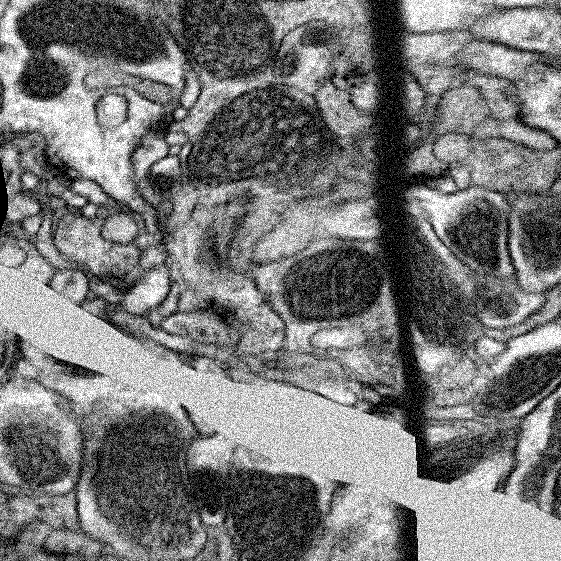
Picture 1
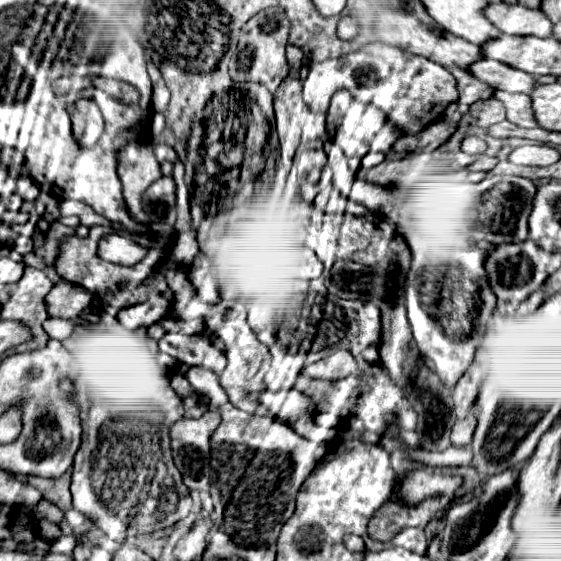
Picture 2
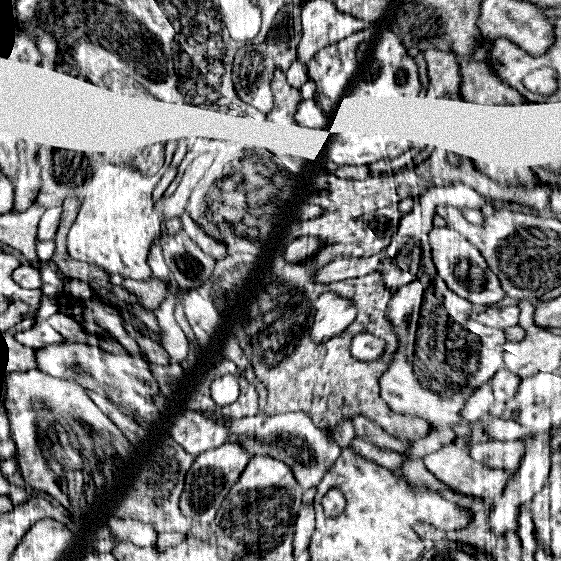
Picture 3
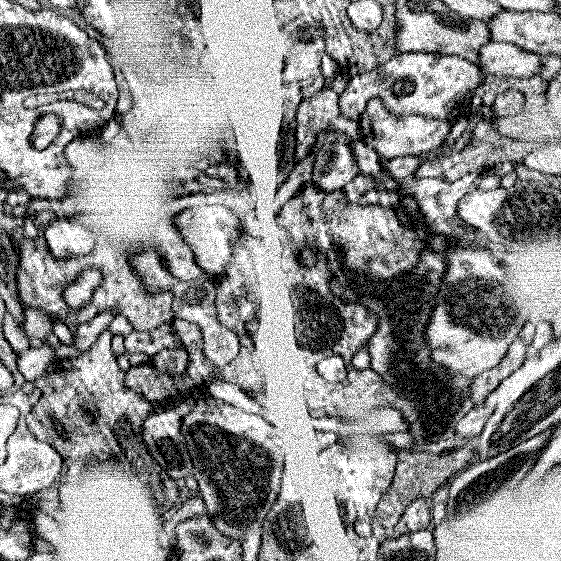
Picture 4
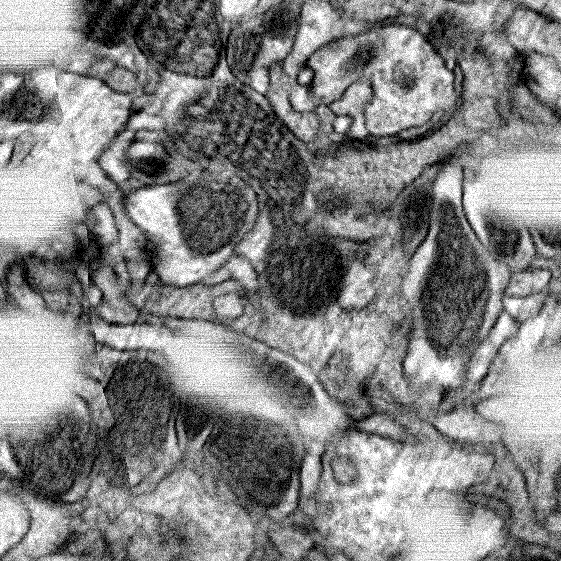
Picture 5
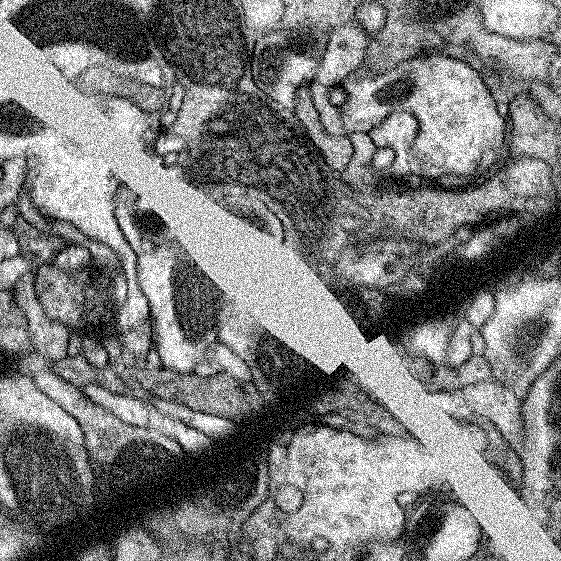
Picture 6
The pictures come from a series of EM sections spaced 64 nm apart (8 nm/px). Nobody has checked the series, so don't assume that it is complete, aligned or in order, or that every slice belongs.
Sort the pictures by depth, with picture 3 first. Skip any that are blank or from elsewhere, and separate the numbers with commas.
3, 5, 6, 1, 2, 4

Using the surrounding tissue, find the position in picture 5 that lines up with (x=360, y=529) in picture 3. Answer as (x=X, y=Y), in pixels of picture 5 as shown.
(x=373, y=500)

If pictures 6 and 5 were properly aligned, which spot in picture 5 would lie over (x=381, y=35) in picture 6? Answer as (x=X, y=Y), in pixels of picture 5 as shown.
(x=345, y=11)

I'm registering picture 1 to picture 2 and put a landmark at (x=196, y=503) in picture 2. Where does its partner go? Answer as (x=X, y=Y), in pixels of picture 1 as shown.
(x=210, y=540)

